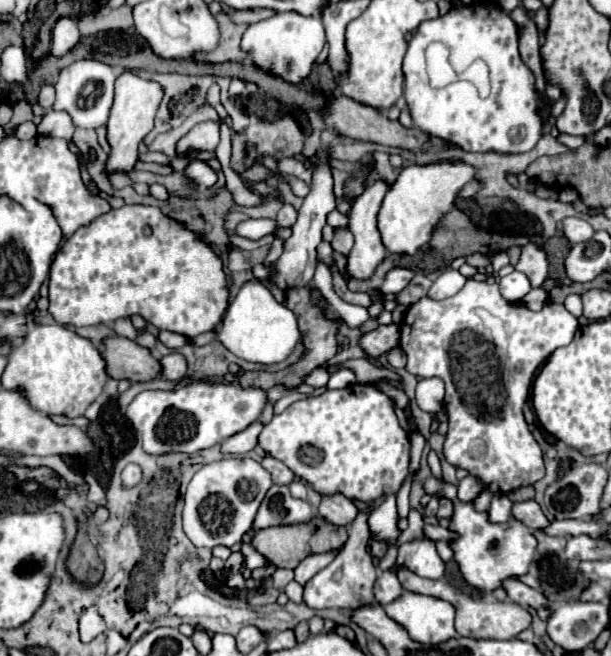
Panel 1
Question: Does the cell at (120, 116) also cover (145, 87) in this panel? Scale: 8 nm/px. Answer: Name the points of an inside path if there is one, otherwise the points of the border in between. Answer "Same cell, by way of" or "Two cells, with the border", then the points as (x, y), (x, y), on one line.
Same cell, by way of (132, 104)

